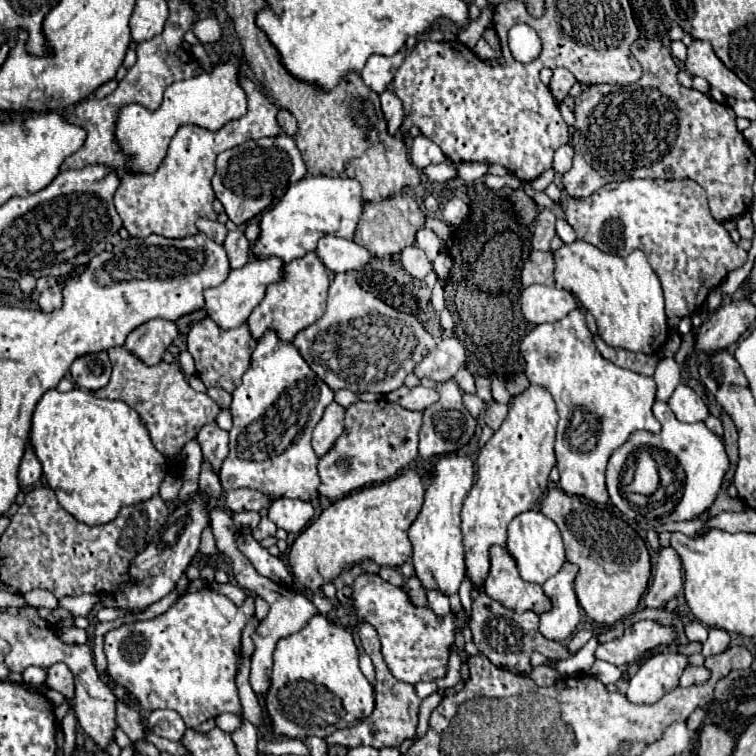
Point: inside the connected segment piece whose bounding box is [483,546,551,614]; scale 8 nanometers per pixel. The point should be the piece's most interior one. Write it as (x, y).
(503, 583)

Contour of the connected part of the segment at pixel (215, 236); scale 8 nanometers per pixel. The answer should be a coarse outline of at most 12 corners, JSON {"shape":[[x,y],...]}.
{"shape":[[197,220],[207,238],[223,244],[227,228],[217,220]]}

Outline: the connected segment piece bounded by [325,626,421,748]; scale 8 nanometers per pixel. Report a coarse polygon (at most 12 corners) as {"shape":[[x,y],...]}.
{"shape":[[359,626],[375,667],[373,728],[345,728],[327,744],[401,746],[415,736],[421,700],[389,674],[373,626]]}

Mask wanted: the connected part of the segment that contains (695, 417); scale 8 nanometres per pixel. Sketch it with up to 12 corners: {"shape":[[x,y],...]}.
{"shape":[[679,384],[667,404],[681,422],[709,416],[705,402]]}

